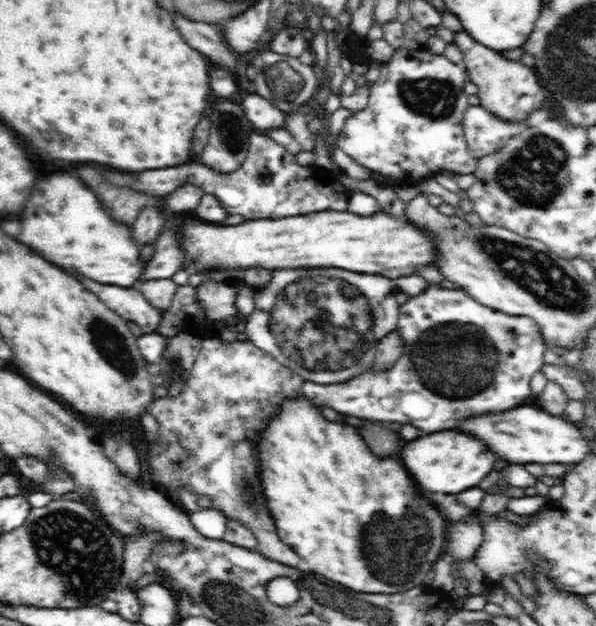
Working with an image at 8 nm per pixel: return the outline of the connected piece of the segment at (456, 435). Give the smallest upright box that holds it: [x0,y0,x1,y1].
[402,430,500,494]

